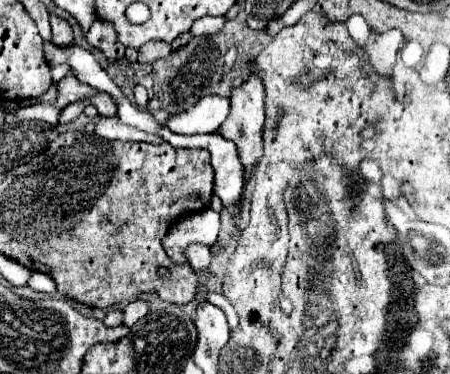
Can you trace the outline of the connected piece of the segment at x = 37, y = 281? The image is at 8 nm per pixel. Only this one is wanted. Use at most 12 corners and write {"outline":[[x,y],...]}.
{"outline":[[33,273],[29,287],[55,293],[55,281],[45,273]]}

